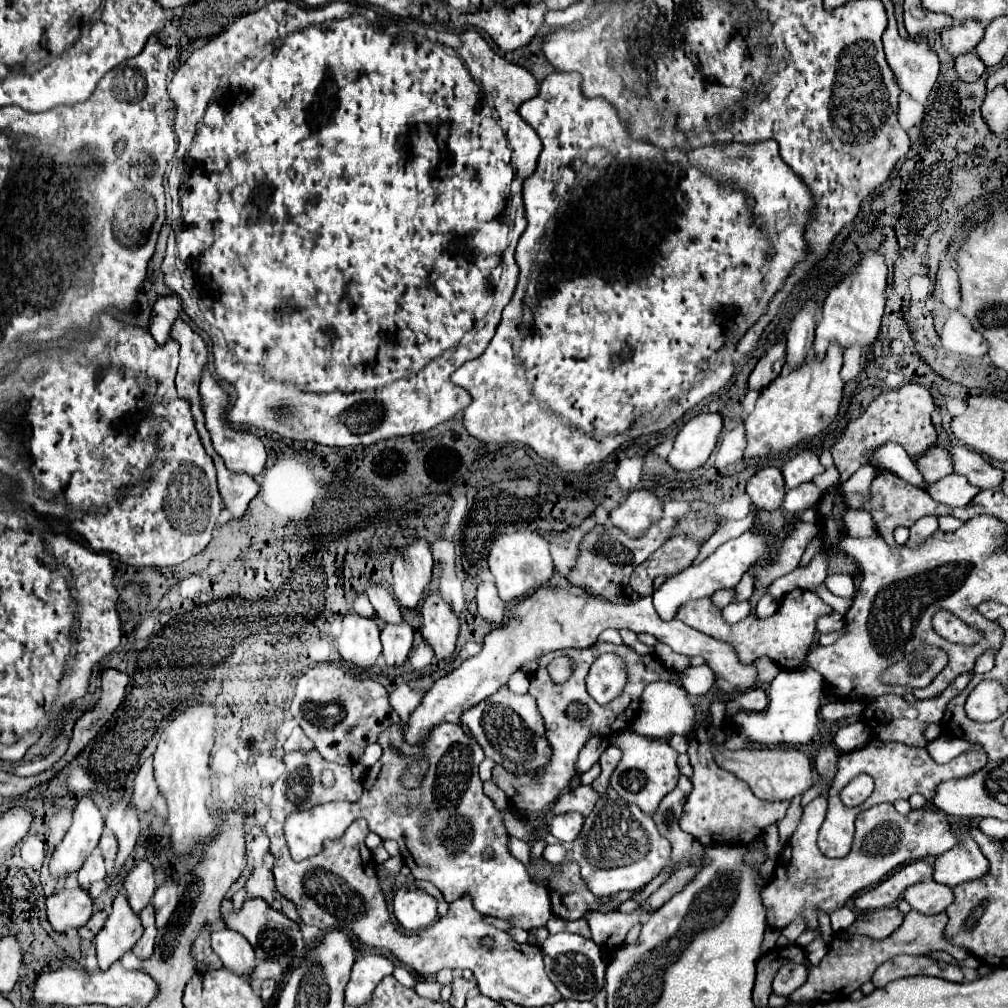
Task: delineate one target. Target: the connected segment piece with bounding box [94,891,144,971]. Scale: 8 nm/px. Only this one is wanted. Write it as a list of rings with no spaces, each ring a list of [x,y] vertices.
[[[120,891],[114,899],[112,913],[108,915],[108,921],[104,929],[96,935],[96,957],[100,969],[108,969],[112,963],[116,963],[126,951],[130,951],[138,939],[142,937],[142,923],[136,913],[132,913],[132,907],[128,905],[126,893]]]

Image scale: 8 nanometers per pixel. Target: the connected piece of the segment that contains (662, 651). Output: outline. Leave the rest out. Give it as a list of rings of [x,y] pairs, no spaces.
[[[658,643],[654,649],[656,649],[656,655],[658,655],[660,663],[664,663],[664,665],[666,665],[666,667],[670,667],[670,669],[684,671],[684,669],[686,669],[686,667],[688,667],[690,664],[688,657],[674,653],[672,649],[668,649],[668,645],[662,645],[662,643]]]

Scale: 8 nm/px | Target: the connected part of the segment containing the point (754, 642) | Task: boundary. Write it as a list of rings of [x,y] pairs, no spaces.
[[[794,589],[792,593],[784,595],[784,603],[778,607],[778,611],[764,621],[756,619],[754,615],[748,615],[736,625],[728,625],[726,621],[722,621],[720,609],[716,609],[710,599],[692,601],[692,605],[684,605],[684,609],[680,609],[678,613],[678,619],[688,623],[690,627],[702,629],[702,633],[710,633],[710,636],[717,640],[730,642],[742,663],[752,663],[758,657],[766,655],[772,661],[776,661],[782,669],[796,669],[804,663],[806,653],[814,641],[816,619],[820,615],[830,615],[830,613],[832,607],[826,605],[816,593]]]

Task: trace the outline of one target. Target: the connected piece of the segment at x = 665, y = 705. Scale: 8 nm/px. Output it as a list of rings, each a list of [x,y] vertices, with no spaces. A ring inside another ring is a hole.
[[[656,681],[650,683],[644,693],[642,693],[642,703],[640,703],[640,713],[636,717],[636,721],[632,723],[632,729],[638,735],[644,737],[658,737],[658,739],[670,739],[672,735],[682,735],[688,737],[688,733],[694,729],[696,725],[696,711],[690,705],[686,691],[680,689],[674,683],[666,683],[666,681]]]

